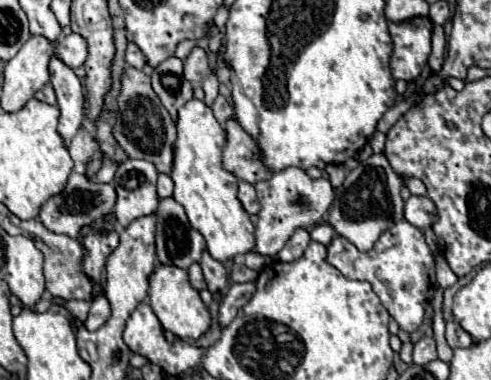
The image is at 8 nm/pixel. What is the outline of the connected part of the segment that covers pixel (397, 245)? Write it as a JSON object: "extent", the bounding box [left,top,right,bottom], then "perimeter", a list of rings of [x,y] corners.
{"extent":[325,221,435,333],"perimeter":[[[399,221],[389,227],[389,231],[383,231],[375,247],[365,253],[357,251],[357,247],[349,243],[349,239],[341,239],[341,235],[335,233],[331,243],[327,245],[325,261],[339,269],[347,279],[369,281],[389,315],[399,323],[403,331],[413,333],[419,329],[427,299],[431,299],[435,291],[435,263],[421,229],[413,227],[411,223]]]}

